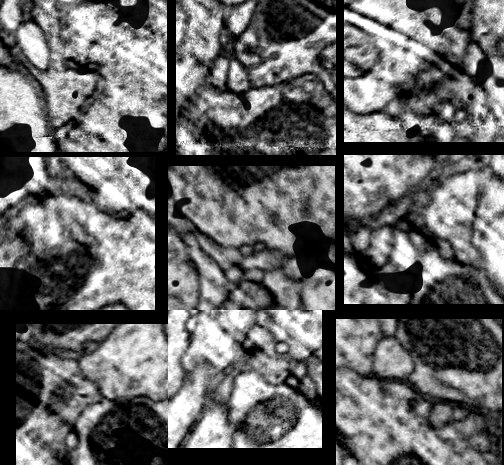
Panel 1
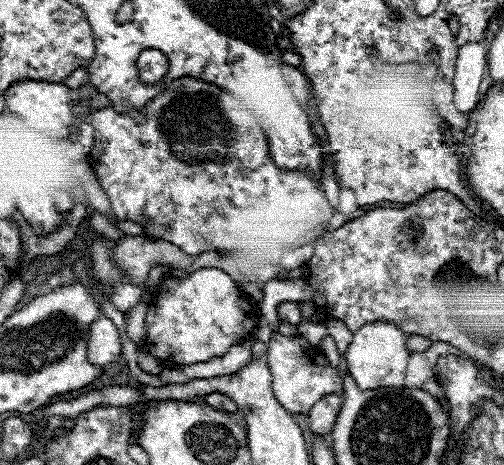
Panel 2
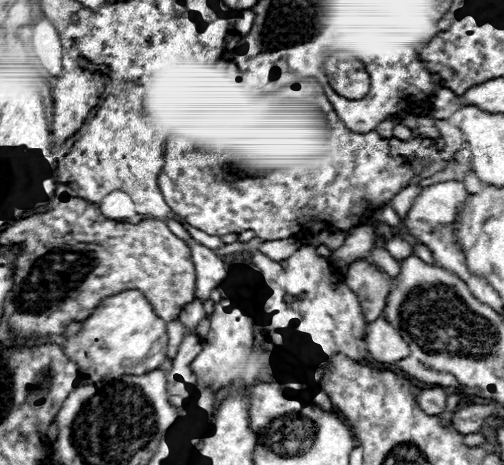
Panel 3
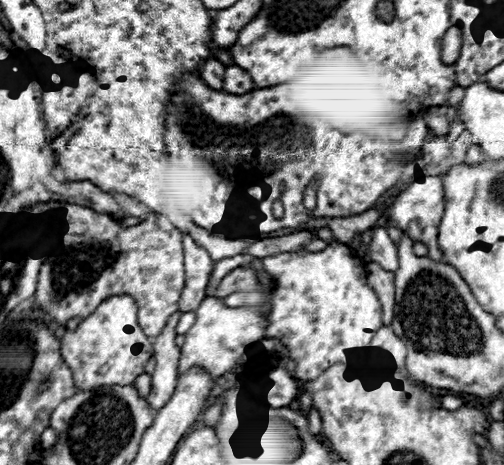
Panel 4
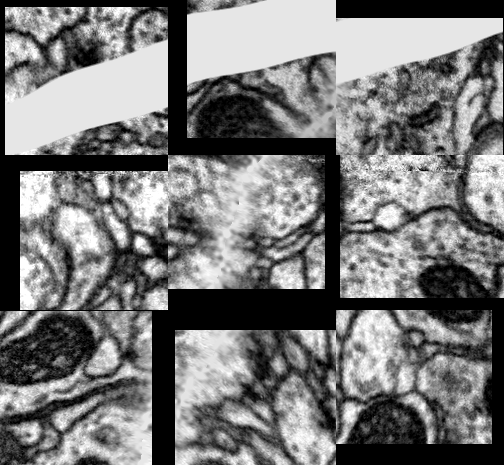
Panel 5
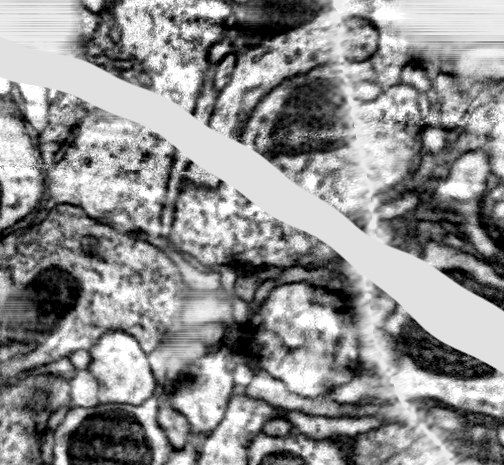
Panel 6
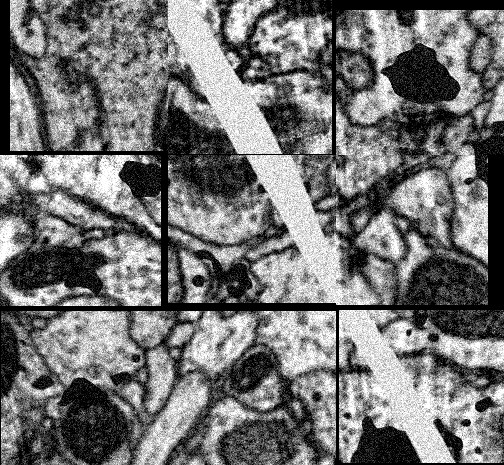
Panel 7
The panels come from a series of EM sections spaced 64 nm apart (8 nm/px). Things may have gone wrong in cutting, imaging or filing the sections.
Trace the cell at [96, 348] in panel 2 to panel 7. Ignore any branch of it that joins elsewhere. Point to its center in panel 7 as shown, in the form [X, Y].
[399, 340]

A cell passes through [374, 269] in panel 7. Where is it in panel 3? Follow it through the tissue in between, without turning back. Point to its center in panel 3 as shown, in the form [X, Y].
[373, 288]

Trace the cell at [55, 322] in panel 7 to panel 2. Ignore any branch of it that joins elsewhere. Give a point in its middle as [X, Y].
[376, 358]

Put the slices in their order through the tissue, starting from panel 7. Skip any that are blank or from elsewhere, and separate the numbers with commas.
7, 4, 1, 3, 5, 6, 2

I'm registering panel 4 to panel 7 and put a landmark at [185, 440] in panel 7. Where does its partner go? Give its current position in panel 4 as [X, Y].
[193, 427]

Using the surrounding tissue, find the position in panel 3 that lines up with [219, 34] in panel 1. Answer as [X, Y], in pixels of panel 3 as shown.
[222, 41]

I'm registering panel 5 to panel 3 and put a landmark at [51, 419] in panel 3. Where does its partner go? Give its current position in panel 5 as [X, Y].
[441, 418]

